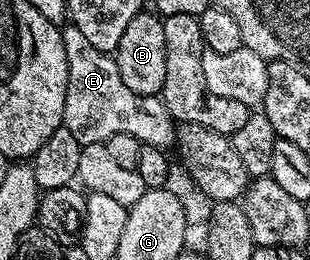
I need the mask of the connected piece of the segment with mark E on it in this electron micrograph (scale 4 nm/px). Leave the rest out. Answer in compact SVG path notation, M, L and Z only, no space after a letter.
M68 24L63 29L63 42L65 43L65 59L69 63L69 83L65 91L63 127L69 130L79 145L104 144L114 133L133 135L143 144L155 145L164 151L170 150L171 144L173 146L176 144L177 122L171 116L171 112L163 106L158 96L146 97L129 91L129 87L125 87L125 82L121 80L121 71L117 71L117 63L112 54L97 51L97 47L93 47L93 43L89 43L89 39L85 39L85 35L81 35L81 31L72 24Z

